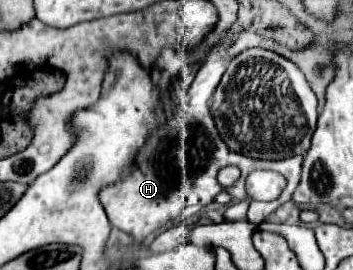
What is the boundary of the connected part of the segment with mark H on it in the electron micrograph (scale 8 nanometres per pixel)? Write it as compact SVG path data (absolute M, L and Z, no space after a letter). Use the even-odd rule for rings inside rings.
M230 33L222 45L218 45L210 51L210 55L206 57L206 63L196 73L192 87L178 101L178 105L180 105L178 111L148 137L144 149L140 151L138 159L136 159L132 173L128 177L124 177L120 183L116 183L112 187L104 187L100 191L100 201L106 209L106 215L112 223L112 227L118 227L118 229L130 233L136 239L134 245L140 245L154 229L176 219L180 215L180 211L184 209L184 205L208 205L222 191L228 191L232 201L244 201L246 199L244 181L250 171L256 169L277 171L288 181L286 189L280 193L278 199L250 201L248 219L254 225L260 225L282 203L290 201L294 189L300 183L303 155L282 160L248 159L244 155L236 155L236 153L228 151L228 147L224 147L224 141L220 139L220 135L216 131L214 119L210 115L210 101L212 101L210 97L212 97L212 91L216 89L216 85L220 83L222 73L226 71L226 63L230 59L226 49L236 39L238 39L238 33ZM196 145L202 145L202 147L196 147ZM227 165L236 165L242 171L242 175L232 187L224 189L217 181L217 174L220 168ZM186 177L190 177L190 179L186 179Z

